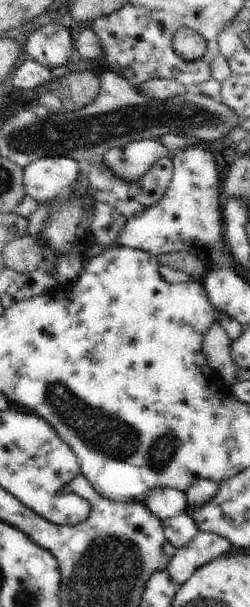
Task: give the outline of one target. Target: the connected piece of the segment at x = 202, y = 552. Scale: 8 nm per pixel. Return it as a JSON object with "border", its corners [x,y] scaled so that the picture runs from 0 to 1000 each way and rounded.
{"border":[[[792,875],[784,885],[744,901],[728,901],[696,911],[696,921],[680,924],[664,941],[696,951],[696,957],[712,964],[736,964],[792,934],[816,934],[840,924],[904,914],[928,901],[936,898],[912,895],[880,881]]]}

